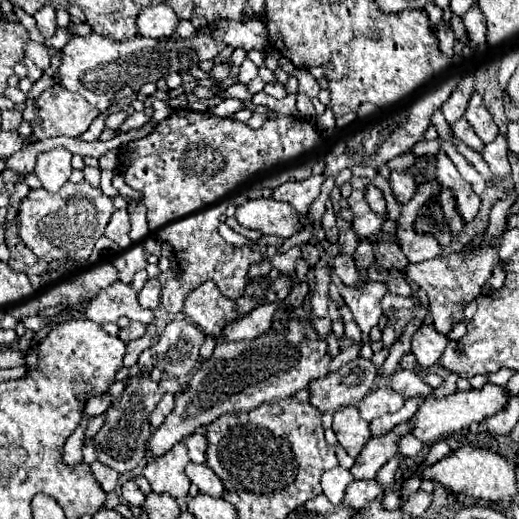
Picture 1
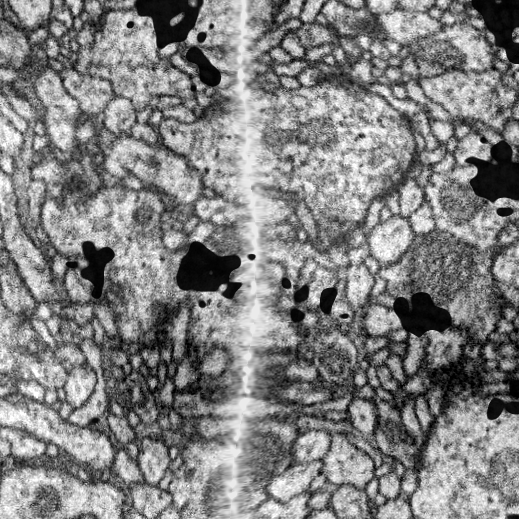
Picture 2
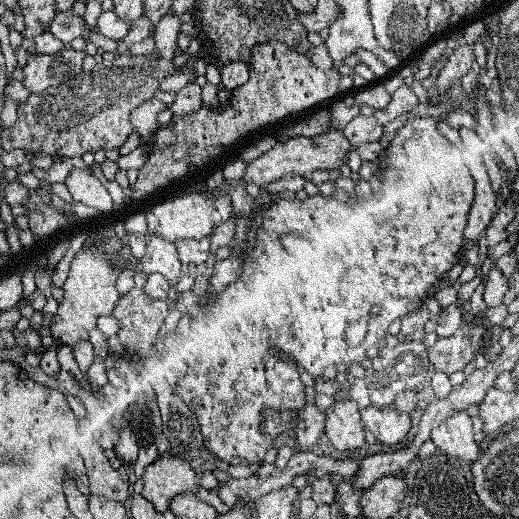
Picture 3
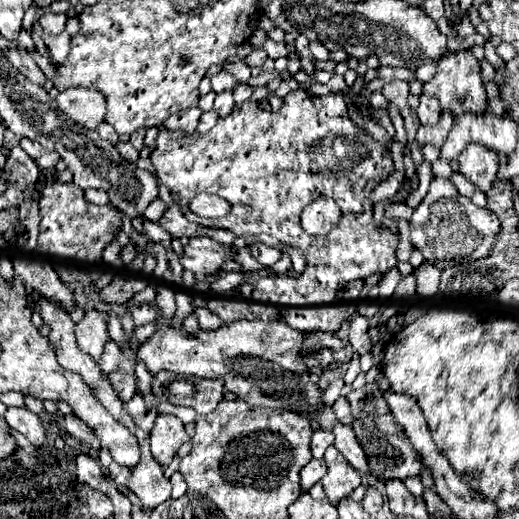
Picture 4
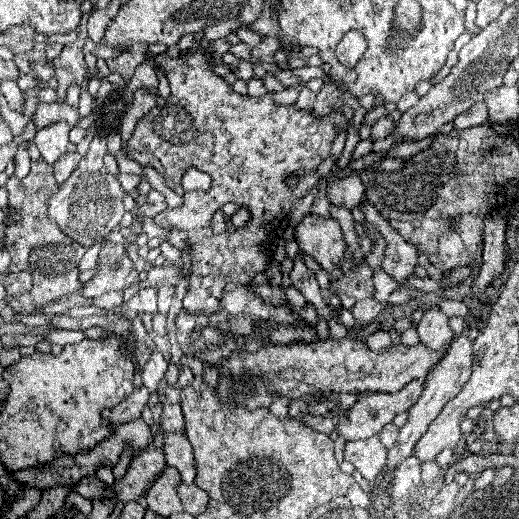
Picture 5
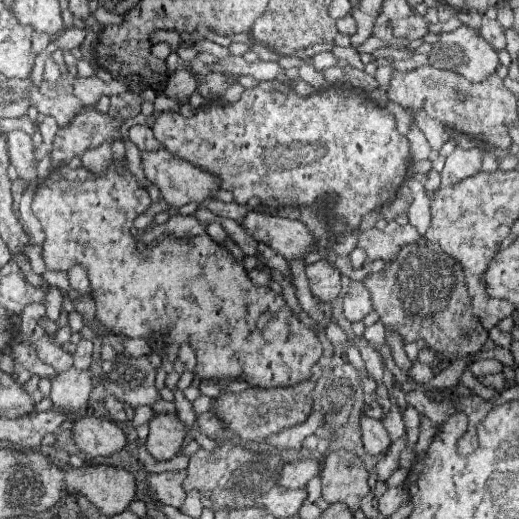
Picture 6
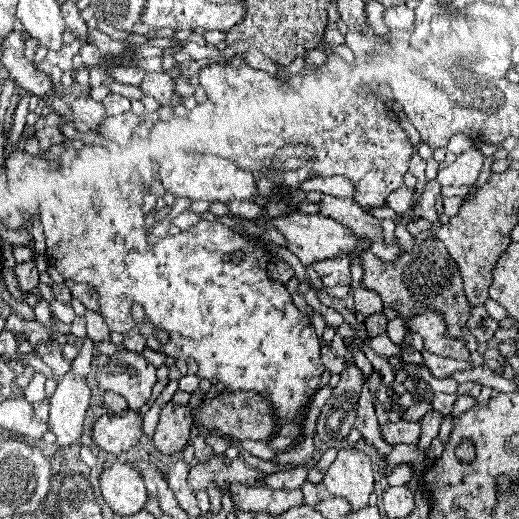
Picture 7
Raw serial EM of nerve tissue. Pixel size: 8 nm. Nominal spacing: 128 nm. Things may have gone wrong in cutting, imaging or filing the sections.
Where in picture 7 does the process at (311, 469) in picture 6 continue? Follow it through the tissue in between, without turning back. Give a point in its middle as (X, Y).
(294, 479)

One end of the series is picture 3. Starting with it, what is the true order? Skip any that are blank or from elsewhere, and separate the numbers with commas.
3, 7, 6, 2, 1, 4, 5

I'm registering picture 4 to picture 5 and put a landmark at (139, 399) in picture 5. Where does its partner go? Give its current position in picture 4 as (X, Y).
(373, 391)

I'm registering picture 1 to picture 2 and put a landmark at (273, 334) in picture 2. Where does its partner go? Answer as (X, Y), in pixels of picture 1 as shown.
(227, 335)

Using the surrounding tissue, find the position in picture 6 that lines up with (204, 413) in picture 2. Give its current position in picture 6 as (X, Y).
(220, 399)

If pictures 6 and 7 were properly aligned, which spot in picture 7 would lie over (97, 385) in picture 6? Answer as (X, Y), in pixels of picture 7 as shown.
(104, 382)

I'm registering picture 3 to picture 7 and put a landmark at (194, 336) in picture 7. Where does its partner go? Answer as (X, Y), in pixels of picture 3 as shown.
(318, 334)

